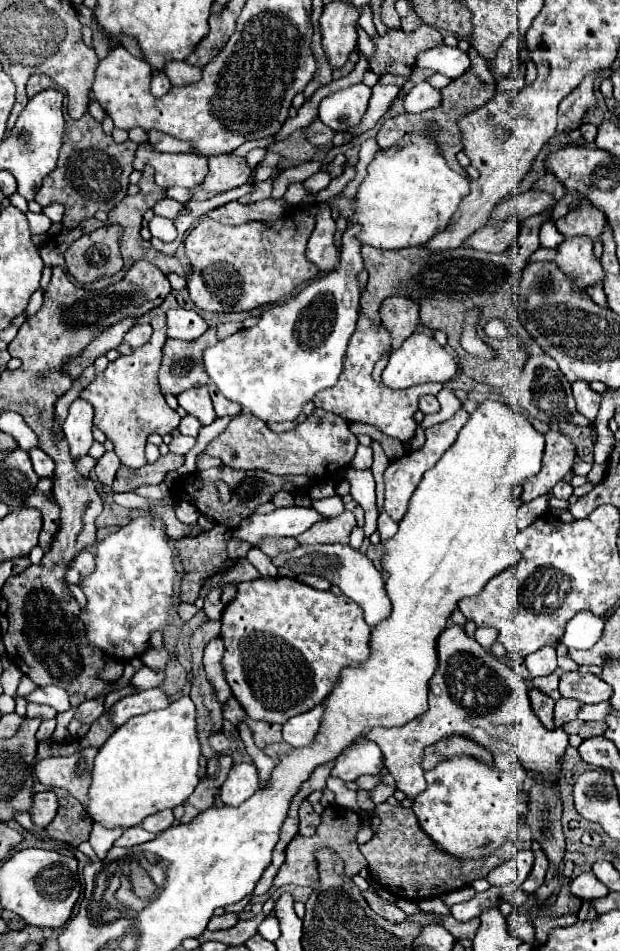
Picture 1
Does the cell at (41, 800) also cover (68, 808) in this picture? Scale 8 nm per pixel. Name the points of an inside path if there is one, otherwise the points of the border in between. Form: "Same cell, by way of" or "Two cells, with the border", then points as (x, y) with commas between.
Two cells, with the border (45, 828), (55, 818), (55, 815), (57, 814), (57, 796)

